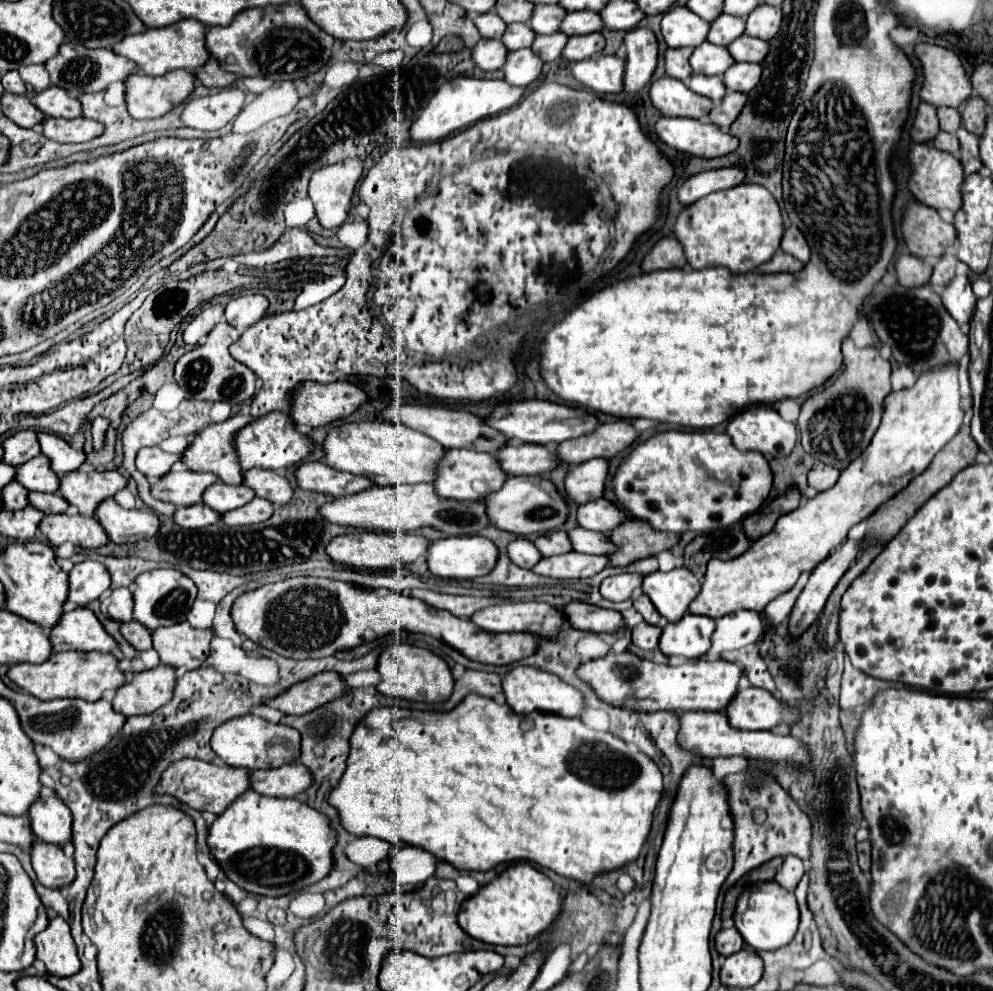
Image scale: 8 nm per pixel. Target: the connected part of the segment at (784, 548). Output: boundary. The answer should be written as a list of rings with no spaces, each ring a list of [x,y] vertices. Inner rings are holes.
[[[942,366],[924,372],[908,390],[892,392],[884,400],[882,424],[870,446],[842,470],[838,484],[806,500],[794,512],[784,514],[770,534],[758,538],[736,560],[710,560],[700,596],[690,604],[692,614],[720,618],[740,608],[764,612],[766,604],[788,592],[802,572],[812,572],[836,550],[848,530],[868,518],[884,500],[896,496],[912,478],[922,474],[936,452],[940,452],[960,430],[964,412],[960,408],[958,368]]]

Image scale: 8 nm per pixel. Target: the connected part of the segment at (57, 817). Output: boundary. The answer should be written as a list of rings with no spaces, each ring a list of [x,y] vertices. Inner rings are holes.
[[[58,796],[46,800],[38,798],[30,808],[28,816],[32,822],[32,832],[50,844],[62,846],[72,840],[72,814]]]

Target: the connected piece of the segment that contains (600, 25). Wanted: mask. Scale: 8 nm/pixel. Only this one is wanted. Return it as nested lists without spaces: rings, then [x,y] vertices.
[[[588,10],[568,12],[568,16],[562,22],[562,32],[568,36],[592,34],[592,32],[600,32],[600,30],[604,30],[604,22],[602,22],[600,14],[588,12]]]

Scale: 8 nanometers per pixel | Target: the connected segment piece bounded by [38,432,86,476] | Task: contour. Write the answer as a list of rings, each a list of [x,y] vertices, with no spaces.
[[[42,432],[42,434],[38,434],[38,440],[40,440],[42,454],[50,458],[52,470],[54,470],[58,476],[66,476],[68,472],[78,470],[78,468],[84,464],[84,460],[86,460],[84,450],[72,448],[72,446],[70,446],[66,440],[62,440],[60,436],[52,436],[52,434],[48,434],[48,432]]]

